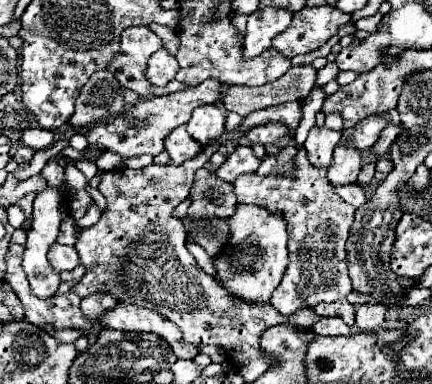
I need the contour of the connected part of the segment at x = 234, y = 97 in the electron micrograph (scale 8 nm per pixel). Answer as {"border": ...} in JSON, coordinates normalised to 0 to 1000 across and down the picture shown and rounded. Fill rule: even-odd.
{"border":[[[676,172],[644,214],[620,214],[602,229],[579,224],[528,224],[514,260],[528,292],[574,302],[593,286],[657,271],[657,266],[699,266],[713,255],[731,214],[731,182],[713,172]]]}

